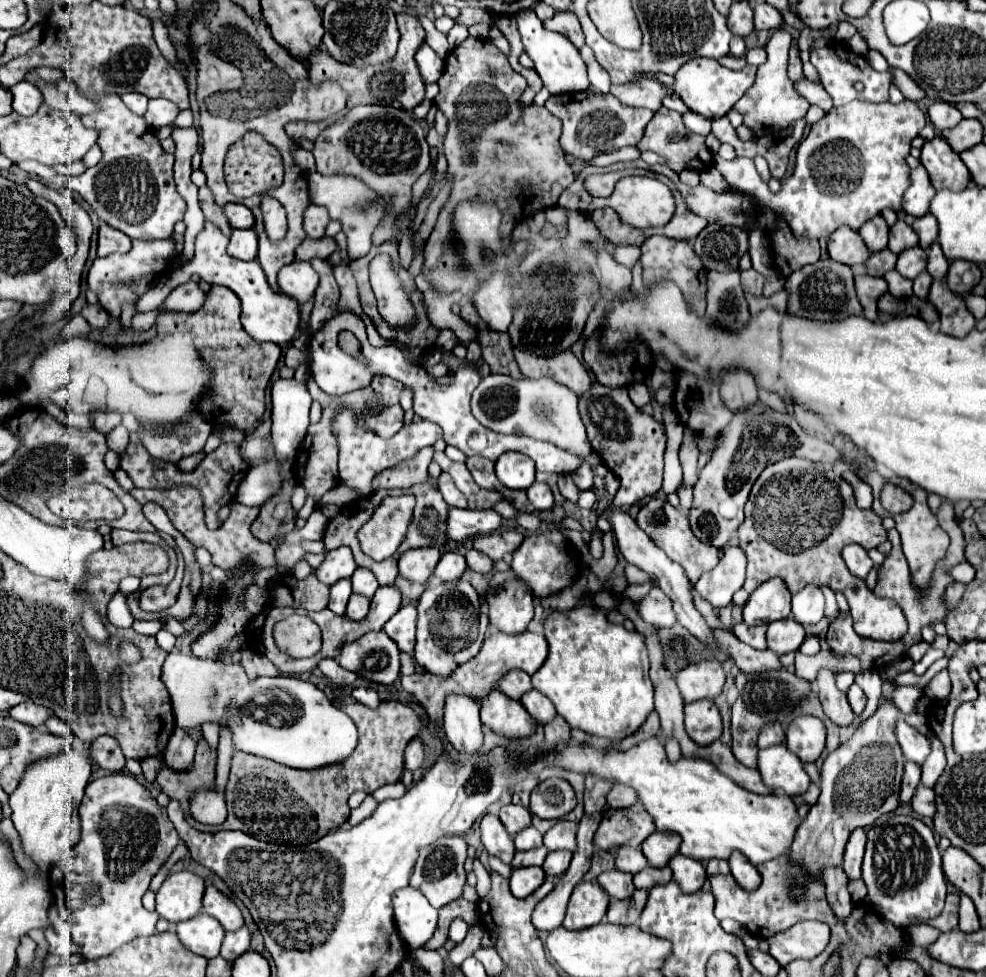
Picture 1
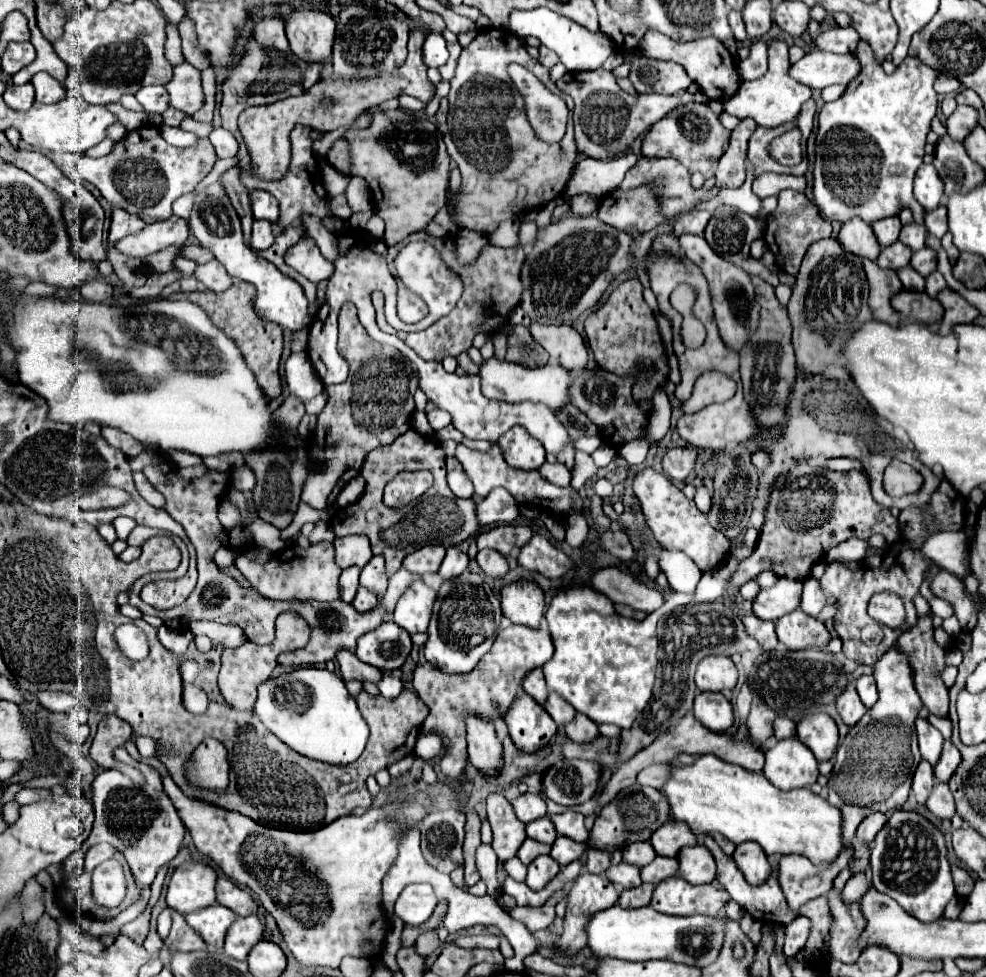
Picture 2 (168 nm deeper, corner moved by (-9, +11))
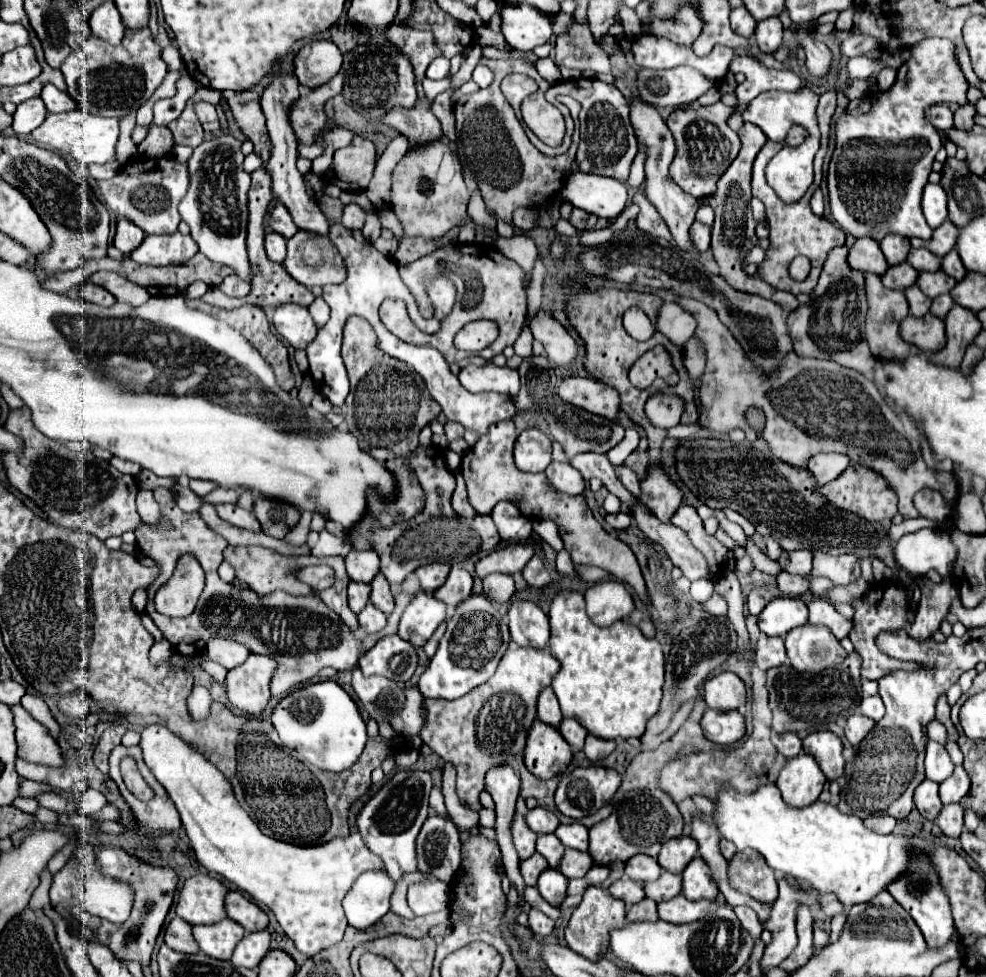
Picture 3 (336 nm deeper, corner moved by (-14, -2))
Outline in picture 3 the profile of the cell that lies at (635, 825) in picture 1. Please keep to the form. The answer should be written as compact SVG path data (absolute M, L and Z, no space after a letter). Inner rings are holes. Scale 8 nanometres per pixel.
M660 789L652 791L630 791L622 801L614 803L614 811L608 819L596 823L590 829L590 849L596 865L612 865L616 861L626 863L632 855L644 853L656 857L662 843L668 839L680 837L684 829L684 819L676 807L676 803L662 793Z

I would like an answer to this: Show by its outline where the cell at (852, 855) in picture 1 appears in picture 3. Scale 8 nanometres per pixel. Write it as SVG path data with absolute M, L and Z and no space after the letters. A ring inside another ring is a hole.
M868 817L864 819L864 825L874 831L874 833L880 833L880 835L886 835L886 833L892 833L894 831L894 825L896 821L892 817Z

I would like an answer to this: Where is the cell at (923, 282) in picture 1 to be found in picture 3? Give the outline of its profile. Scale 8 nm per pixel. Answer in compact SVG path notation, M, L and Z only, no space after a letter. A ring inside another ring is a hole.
M948 293L938 295L938 297L934 297L934 299L932 299L930 313L932 313L932 315L936 315L936 317L940 317L940 319L944 319L944 317L946 317L946 313L950 311L952 303L954 303L954 301L952 301L952 297L950 297Z

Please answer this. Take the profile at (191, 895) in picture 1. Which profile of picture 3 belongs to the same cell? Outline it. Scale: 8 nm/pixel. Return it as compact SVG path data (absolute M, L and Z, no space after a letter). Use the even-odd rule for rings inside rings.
M194 875L184 881L176 913L190 925L212 925L218 919L226 917L224 895L226 885L210 875Z

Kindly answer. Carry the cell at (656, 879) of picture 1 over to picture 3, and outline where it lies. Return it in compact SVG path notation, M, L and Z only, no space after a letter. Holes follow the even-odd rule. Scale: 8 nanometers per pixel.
M662 871L662 875L656 881L650 881L644 885L646 897L654 899L656 903L660 901L670 901L682 891L682 875L674 875L668 871Z

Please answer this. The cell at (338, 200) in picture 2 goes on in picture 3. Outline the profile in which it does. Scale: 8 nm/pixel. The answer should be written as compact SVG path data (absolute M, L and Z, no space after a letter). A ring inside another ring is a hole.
M354 203L346 205L344 213L342 213L342 225L346 229L362 229L362 225L364 225L364 209L360 209Z

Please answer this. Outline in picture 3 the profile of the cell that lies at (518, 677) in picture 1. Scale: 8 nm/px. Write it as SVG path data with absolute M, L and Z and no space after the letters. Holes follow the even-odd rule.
M546 687L538 697L538 719L552 727L558 727L558 723L562 721L558 699L550 687Z

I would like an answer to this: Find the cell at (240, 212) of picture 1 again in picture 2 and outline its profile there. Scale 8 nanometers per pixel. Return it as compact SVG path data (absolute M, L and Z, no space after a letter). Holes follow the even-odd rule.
M253 190L251 192L251 208L253 208L253 216L257 220L277 222L279 206L277 206L277 200L269 192L265 192L265 190Z

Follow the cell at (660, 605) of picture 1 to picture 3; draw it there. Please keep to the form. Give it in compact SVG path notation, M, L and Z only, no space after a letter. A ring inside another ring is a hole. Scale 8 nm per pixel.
M600 581L592 585L586 593L586 611L596 625L612 625L614 621L624 619L636 607L620 581Z

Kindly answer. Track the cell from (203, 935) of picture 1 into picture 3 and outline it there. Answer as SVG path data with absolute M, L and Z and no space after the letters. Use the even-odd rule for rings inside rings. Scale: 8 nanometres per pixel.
M224 917L222 921L214 925L198 925L192 929L192 933L194 933L196 943L206 955L228 961L238 941L244 937L244 927Z

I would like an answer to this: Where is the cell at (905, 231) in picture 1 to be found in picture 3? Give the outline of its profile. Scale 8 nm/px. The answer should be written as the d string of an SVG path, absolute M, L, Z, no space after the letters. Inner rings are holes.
M910 249L908 263L914 265L918 271L936 271L936 269L940 269L940 259L928 249Z

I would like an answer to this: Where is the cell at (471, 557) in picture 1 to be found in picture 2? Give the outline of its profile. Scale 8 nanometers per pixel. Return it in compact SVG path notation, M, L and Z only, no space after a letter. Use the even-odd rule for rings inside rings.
M479 550L475 560L477 560L479 568L491 578L501 578L509 572L509 564L507 564L505 556L501 556L497 550Z

